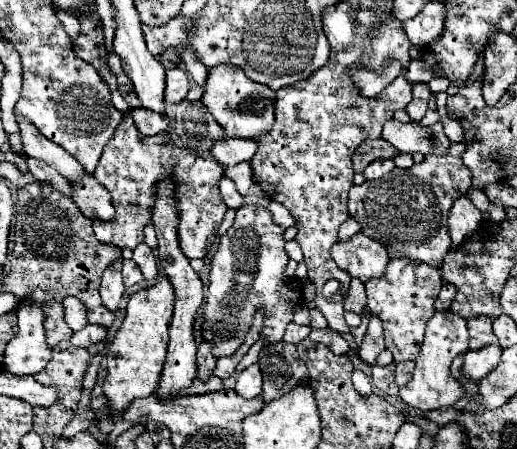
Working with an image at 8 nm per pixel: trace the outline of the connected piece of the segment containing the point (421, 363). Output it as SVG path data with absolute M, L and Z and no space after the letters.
M435 312L433 318L427 322L425 328L425 340L421 346L421 352L415 360L415 372L409 384L403 384L399 390L401 400L421 412L429 412L429 410L437 410L443 406L453 406L459 398L465 396L465 388L455 382L455 378L451 376L451 362L457 354L463 354L467 350L467 338L465 338L467 326L465 320L453 312Z

